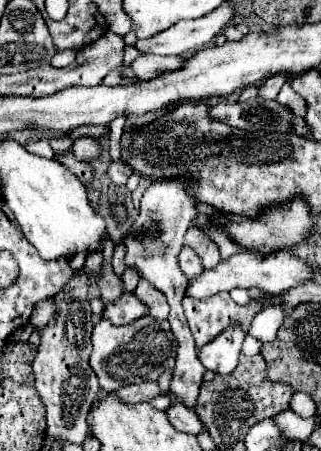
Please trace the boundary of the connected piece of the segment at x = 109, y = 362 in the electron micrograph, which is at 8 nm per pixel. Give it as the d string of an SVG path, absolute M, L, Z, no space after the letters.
M140 317L128 325L112 325L100 319L92 331L92 355L90 365L100 381L100 393L112 393L122 385L132 385L140 381L156 381L160 373L176 365L178 339L174 337L170 323L154 317Z

